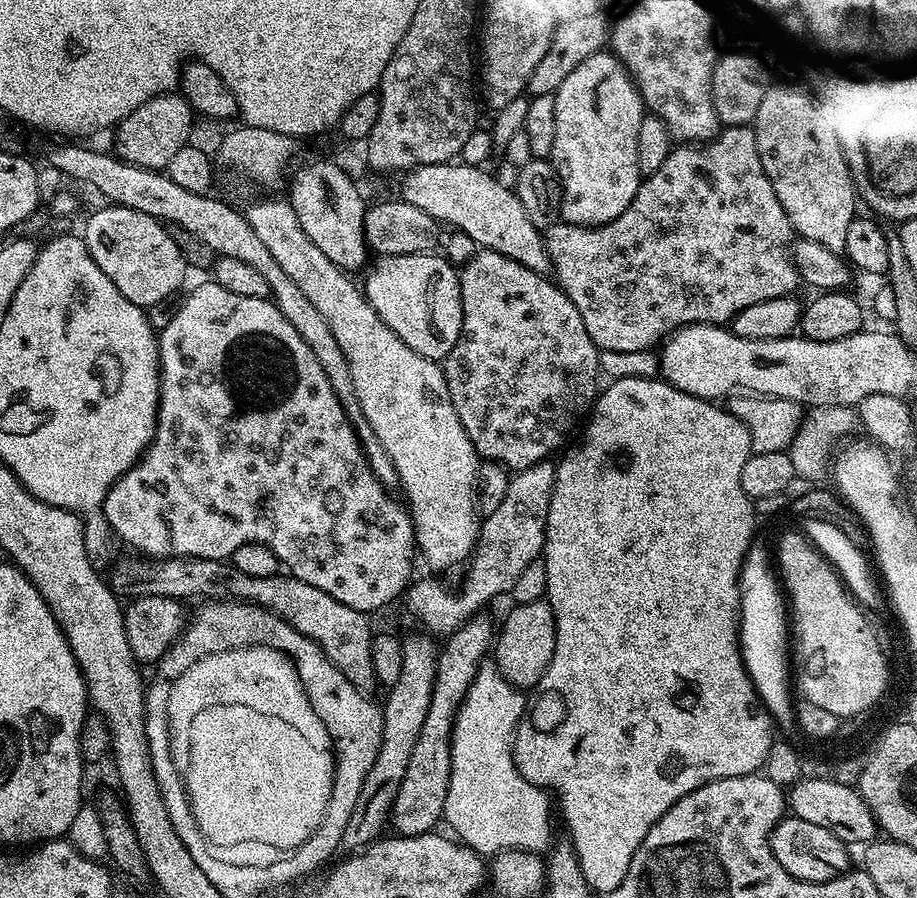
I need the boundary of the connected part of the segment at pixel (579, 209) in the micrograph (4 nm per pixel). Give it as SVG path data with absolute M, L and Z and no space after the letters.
M596 59L583 60L551 97L554 102L554 146L550 164L562 197L558 212L563 223L591 229L617 220L640 189L642 177L638 170L638 130L646 114L643 101L627 75L613 61Z

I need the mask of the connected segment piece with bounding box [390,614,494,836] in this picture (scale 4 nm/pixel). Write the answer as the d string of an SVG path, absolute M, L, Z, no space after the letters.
M477 614L463 624L458 631L443 641L438 658L438 670L434 678L434 694L430 698L430 710L426 710L426 722L422 725L422 734L418 734L418 742L414 746L414 754L410 754L410 762L406 765L406 775L402 778L402 786L398 789L398 798L394 798L394 806L390 817L390 828L397 836L421 836L433 831L444 819L446 794L450 790L450 774L452 773L452 727L456 724L456 715L468 697L470 686L478 674L478 670L489 659L494 648L494 624L487 620L487 615Z

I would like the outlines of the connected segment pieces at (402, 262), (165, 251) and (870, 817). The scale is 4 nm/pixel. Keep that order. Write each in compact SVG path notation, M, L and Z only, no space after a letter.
M419 252L410 256L385 256L375 262L376 265L373 263L367 269L368 277L362 280L362 291L378 318L410 350L427 360L443 362L462 334L462 294L457 269L443 255Z
M117 206L100 208L84 224L82 239L90 258L98 262L98 270L122 290L130 302L147 310L162 298L176 296L184 284L184 275L190 272L182 258L182 250L174 246L167 227L150 214Z
M802 778L797 784L791 785L788 804L791 815L806 818L806 822L815 822L830 834L844 841L849 846L863 846L878 836L878 825L870 806L860 796L859 791L850 785L840 785L831 778Z

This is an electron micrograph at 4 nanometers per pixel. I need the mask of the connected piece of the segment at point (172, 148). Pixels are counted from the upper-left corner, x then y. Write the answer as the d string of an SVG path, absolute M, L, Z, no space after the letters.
M165 94L150 98L146 102L142 102L142 106L138 106L138 110L134 110L115 125L115 155L136 167L167 169L170 158L174 158L174 153L182 150L182 146L186 146L193 139L192 120L194 121L192 107L187 104L183 96Z

